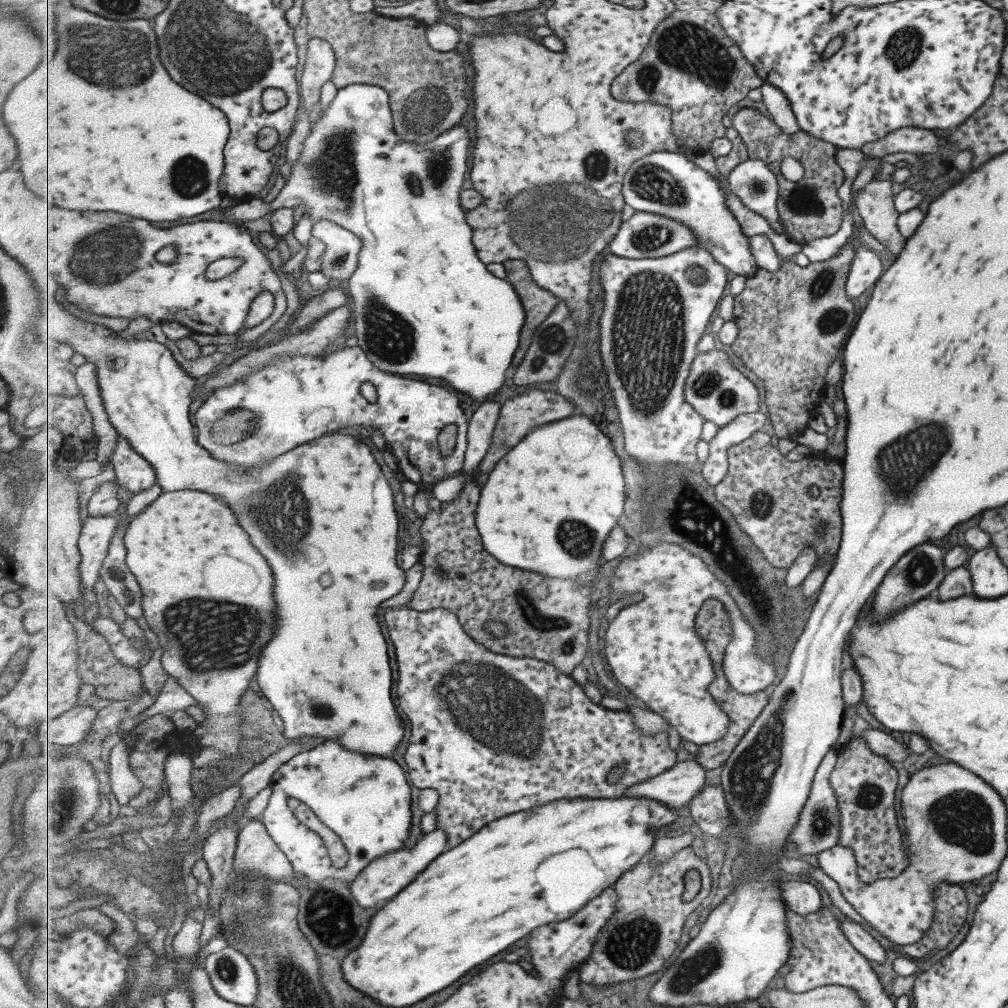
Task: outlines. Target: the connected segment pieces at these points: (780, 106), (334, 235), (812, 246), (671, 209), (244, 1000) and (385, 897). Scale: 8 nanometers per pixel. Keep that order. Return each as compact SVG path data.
M764 83L760 88L760 93L761 101L764 103L766 110L781 127L781 130L787 134L797 134L801 131L790 100L780 88Z
M320 220L313 237L325 244L320 272L337 282L348 282L359 268L363 239L332 220Z
M851 198L851 203L848 206L847 214L845 214L845 220L841 223L841 228L836 230L836 233L824 238L815 238L809 240L804 245L804 254L808 258L809 263L817 263L827 261L829 258L835 257L841 247L847 243L847 239L851 239L853 220L851 211L854 208L854 204Z
M664 150L634 162L624 178L624 197L636 211L663 214L690 226L699 237L699 247L709 251L729 272L745 278L753 278L758 272L750 238L728 205L725 187L686 153Z
M228 945L208 955L204 966L221 998L241 1006L256 1005L260 981L247 954Z
M437 829L433 832L423 833L422 837L412 848L399 849L399 851L395 851L395 853L387 853L387 855L375 859L375 861L351 883L353 896L357 898L359 904L365 906L365 908L379 906L379 904L383 904L383 902L393 900L401 890L405 890L411 882L415 881L415 878L418 878L433 861L440 858L441 854L448 852L448 842L448 832L446 830Z

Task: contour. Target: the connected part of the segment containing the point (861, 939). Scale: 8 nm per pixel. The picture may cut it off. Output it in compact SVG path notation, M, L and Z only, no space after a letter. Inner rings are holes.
M849 917L840 918L840 929L844 931L845 938L869 961L877 964L882 962L887 953L883 941L871 933L864 926L855 923Z

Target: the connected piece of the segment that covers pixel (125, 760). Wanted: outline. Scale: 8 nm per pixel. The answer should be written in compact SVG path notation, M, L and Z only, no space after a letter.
M120 741L109 753L109 783L118 805L127 805L143 788L143 783L133 774L129 757L131 751Z

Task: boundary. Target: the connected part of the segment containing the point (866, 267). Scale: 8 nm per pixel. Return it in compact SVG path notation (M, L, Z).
M856 247L856 256L853 257L852 266L845 281L848 296L856 298L867 288L871 288L882 274L881 269L881 260L873 252Z

